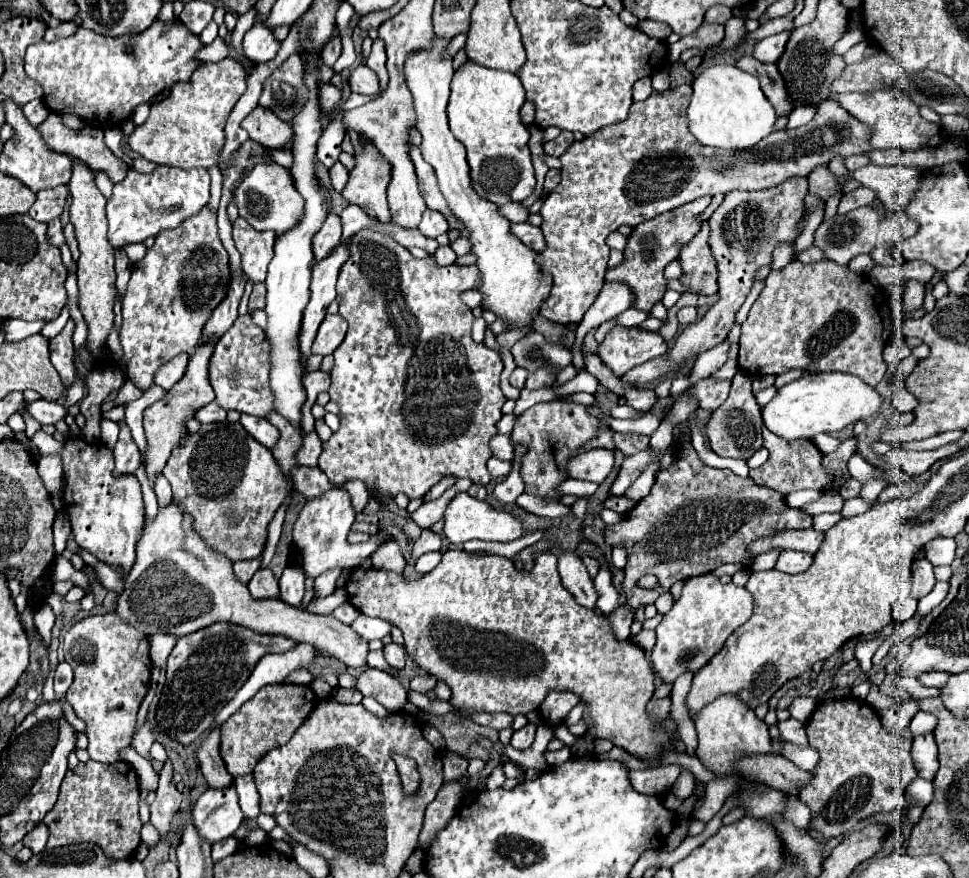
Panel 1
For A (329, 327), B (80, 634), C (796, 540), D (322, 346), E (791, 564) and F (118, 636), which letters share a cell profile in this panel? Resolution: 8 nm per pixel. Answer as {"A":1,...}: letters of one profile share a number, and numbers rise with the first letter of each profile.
{"A":1,"B":2,"C":3,"D":1,"E":4,"F":2}

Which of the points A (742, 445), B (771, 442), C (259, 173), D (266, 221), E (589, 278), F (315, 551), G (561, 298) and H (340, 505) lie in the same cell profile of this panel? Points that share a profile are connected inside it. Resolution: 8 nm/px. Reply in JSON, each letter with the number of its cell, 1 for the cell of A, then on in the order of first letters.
{"A":1,"B":2,"C":3,"D":3,"E":4,"F":5,"G":4,"H":5}

